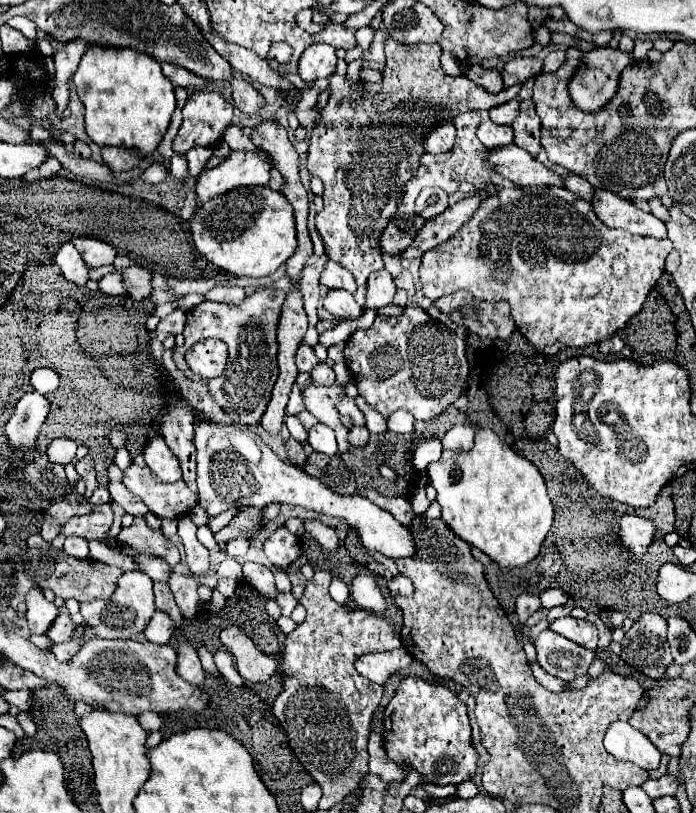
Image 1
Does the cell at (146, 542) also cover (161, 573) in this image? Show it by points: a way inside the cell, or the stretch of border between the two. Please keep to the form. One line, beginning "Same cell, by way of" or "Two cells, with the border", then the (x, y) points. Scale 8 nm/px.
Two cells, with the border (122, 551), (123, 549), (127, 549), (127, 551), (133, 553), (157, 556), (162, 558), (162, 560), (165, 560), (173, 568)

